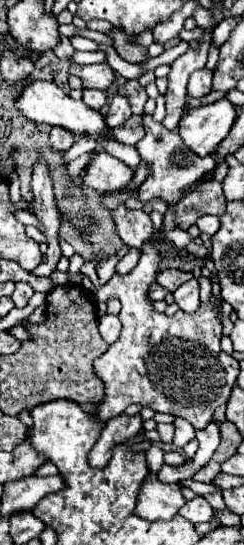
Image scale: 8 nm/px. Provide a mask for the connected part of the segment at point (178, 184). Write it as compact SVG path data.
M144 113L144 129L146 129L146 135L144 139L140 139L136 143L136 149L142 157L142 161L148 165L148 179L142 183L142 187L138 189L140 193L140 201L150 201L154 197L162 197L166 203L174 203L180 199L182 191L200 181L206 173L210 173L214 169L214 159L208 155L208 157L198 157L192 149L188 149L184 145L184 141L180 139L178 131L168 131L162 127L162 123L156 123L150 115Z

